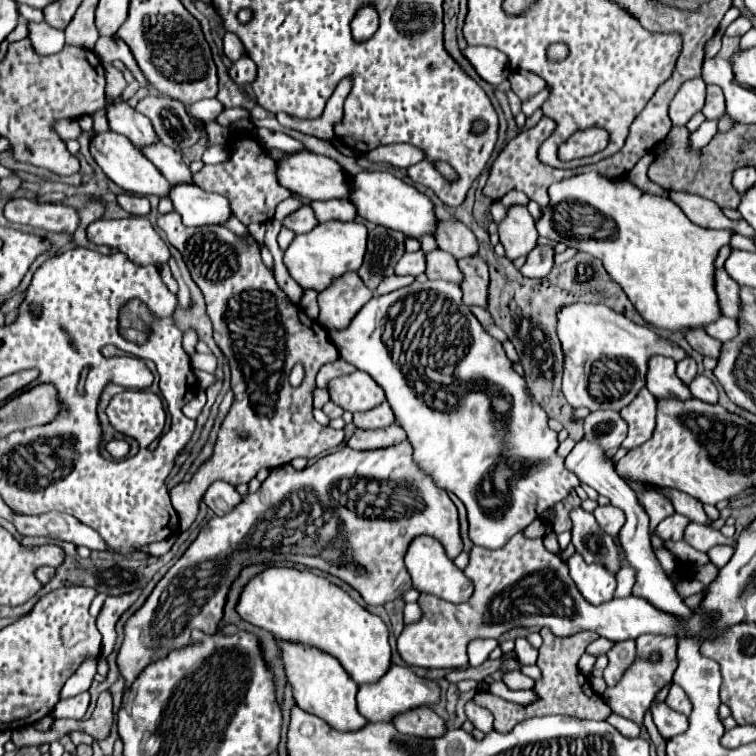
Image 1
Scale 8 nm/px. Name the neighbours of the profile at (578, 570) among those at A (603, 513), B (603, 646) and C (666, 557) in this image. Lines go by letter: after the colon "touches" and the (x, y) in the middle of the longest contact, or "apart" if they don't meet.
A: apart
B: apart
C: apart

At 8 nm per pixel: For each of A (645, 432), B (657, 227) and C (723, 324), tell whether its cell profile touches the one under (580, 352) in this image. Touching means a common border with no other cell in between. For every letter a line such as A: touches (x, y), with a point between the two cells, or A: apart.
A: touches (633, 398)
B: touches (652, 327)
C: apart

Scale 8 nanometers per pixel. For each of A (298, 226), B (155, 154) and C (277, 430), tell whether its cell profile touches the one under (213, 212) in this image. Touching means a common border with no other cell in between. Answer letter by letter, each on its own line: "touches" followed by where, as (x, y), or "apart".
A: apart
B: touches (181, 182)
C: touches (195, 226)

